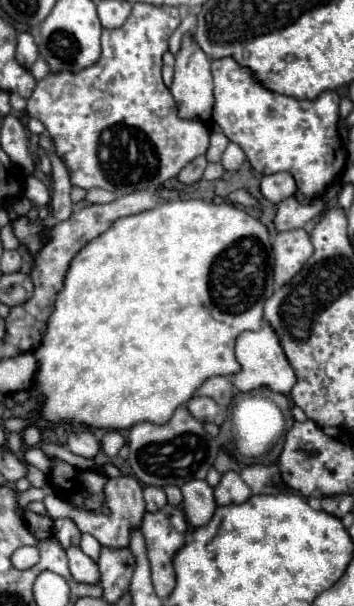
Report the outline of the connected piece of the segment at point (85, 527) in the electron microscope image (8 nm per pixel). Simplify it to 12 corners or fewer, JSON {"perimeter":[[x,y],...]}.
{"perimeter":[[134,476],[108,478],[110,514],[92,514],[56,494],[48,516],[70,518],[102,546],[124,548],[146,514]]}

